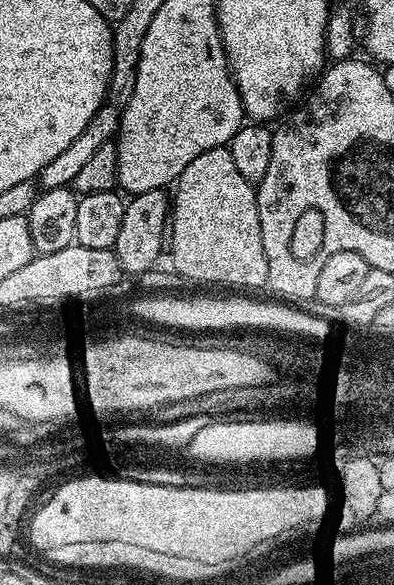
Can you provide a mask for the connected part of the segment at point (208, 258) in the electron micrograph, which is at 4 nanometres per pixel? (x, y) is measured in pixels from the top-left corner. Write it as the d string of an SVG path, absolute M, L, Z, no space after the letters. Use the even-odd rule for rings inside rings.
M223 146L211 148L203 152L203 156L195 156L191 164L181 175L177 177L175 189L171 194L171 229L168 231L167 239L171 242L168 253L173 257L172 269L181 274L182 279L193 282L214 282L217 286L242 286L245 292L253 292L256 286L264 287L267 283L267 256L263 256L263 236L259 232L259 208L257 207L257 192L254 183L243 180L239 168L235 168L235 160L231 160L231 152Z

